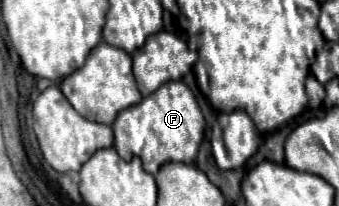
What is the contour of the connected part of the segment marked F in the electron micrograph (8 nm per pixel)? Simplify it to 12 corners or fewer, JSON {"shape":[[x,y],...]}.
{"shape":[[183,81],[163,83],[113,123],[121,159],[155,175],[193,163],[203,113]]}

